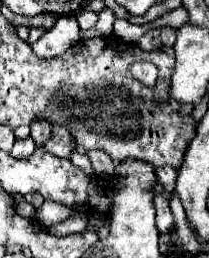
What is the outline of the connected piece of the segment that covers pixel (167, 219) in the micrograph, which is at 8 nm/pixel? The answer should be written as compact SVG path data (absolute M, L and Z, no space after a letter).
M154 194L154 206L156 206L156 226L158 226L158 232L162 236L170 234L172 228L174 228L174 216L170 212L168 200L162 194Z

